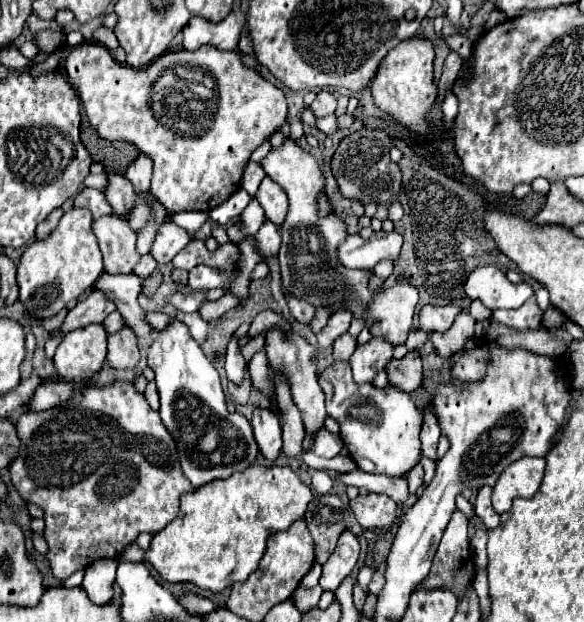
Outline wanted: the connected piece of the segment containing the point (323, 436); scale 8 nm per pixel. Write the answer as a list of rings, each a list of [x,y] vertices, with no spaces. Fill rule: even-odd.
[[[322,428],[318,432],[318,436],[314,438],[314,446],[312,446],[310,452],[316,454],[316,456],[322,456],[322,458],[334,458],[342,450],[342,446],[344,444],[342,444],[340,436],[334,436],[326,428]]]

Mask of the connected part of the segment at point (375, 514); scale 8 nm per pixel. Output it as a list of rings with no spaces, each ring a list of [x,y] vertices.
[[[368,494],[350,500],[350,508],[362,530],[388,530],[396,522],[398,506],[382,494]]]

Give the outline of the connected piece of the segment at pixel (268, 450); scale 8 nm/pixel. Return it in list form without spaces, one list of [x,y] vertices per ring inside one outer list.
[[[254,408],[252,428],[254,428],[254,438],[258,440],[260,452],[268,460],[274,460],[282,448],[282,426],[278,420],[278,414],[270,408]]]

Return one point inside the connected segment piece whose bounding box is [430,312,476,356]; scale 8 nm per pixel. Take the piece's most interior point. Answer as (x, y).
(462, 330)

